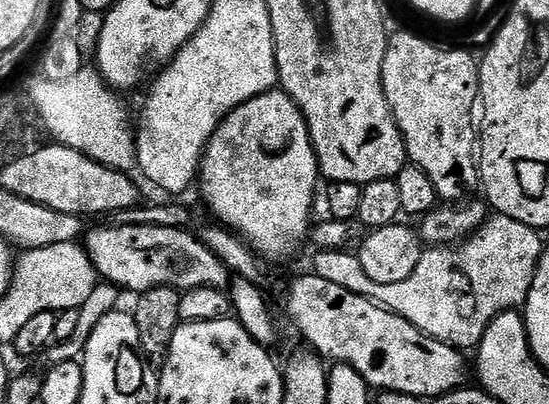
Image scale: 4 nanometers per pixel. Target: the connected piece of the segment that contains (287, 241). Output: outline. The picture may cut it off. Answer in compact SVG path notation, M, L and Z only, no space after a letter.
M274 89L243 101L215 129L211 141L201 159L199 187L207 206L213 210L218 224L244 239L262 260L285 259L297 243L301 243L311 231L309 218L313 215L313 198L318 198L317 150L309 136L309 126L297 103L286 91Z

